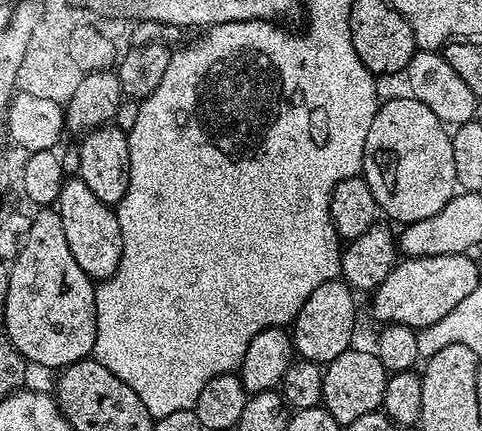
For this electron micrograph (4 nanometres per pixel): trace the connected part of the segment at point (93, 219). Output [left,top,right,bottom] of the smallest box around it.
[54,176,122,280]

